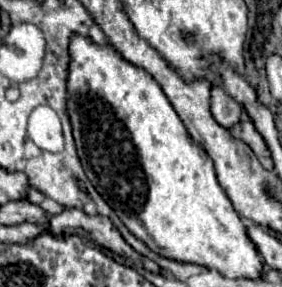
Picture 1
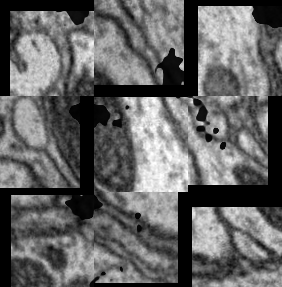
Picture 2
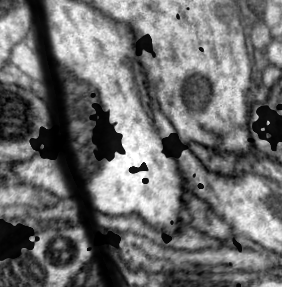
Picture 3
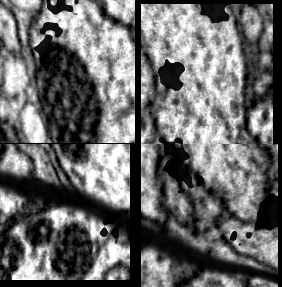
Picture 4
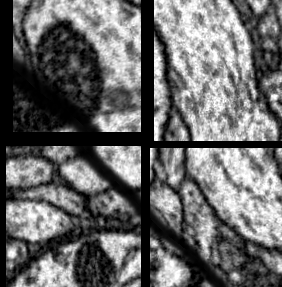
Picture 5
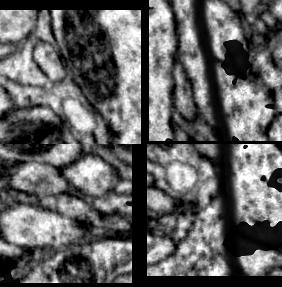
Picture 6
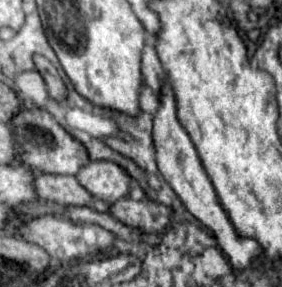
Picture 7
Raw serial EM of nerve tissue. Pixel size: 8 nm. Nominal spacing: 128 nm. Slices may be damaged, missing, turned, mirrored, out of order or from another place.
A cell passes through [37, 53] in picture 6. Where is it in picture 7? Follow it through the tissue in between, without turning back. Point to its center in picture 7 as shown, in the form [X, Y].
[58, 91]

